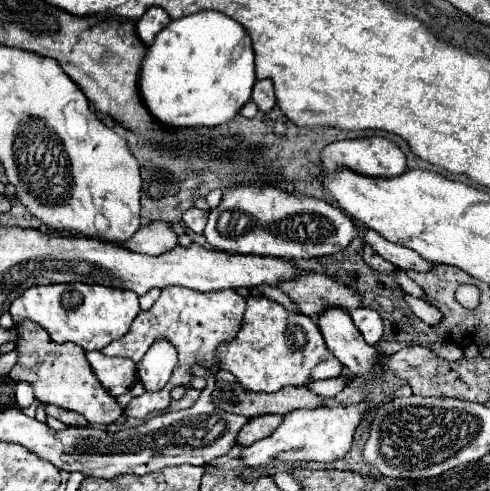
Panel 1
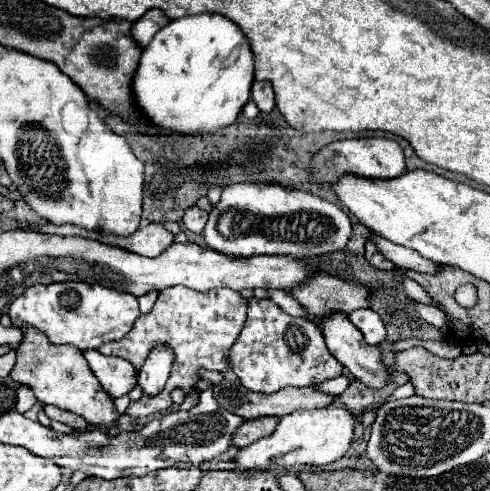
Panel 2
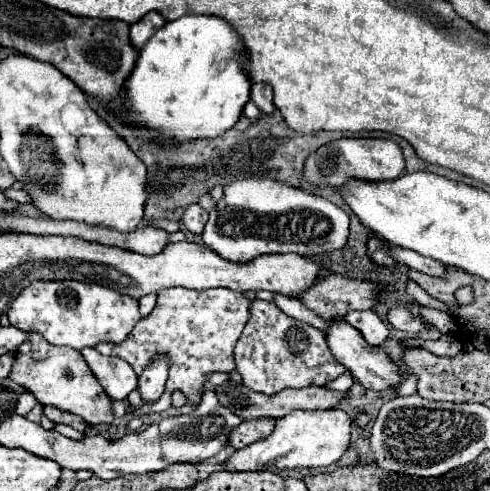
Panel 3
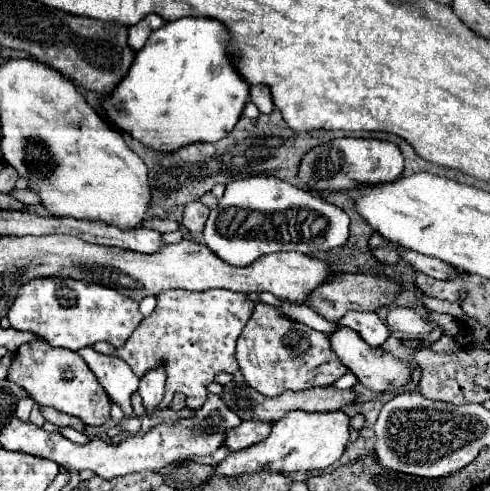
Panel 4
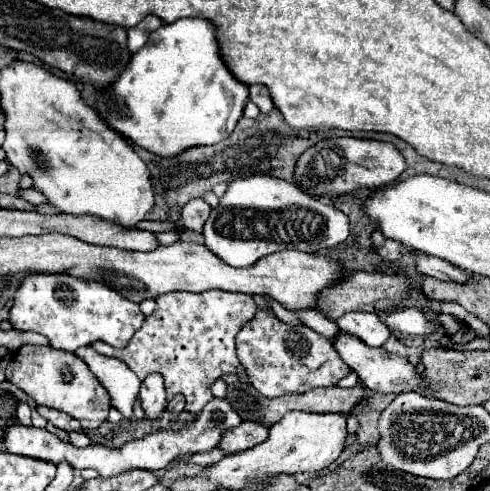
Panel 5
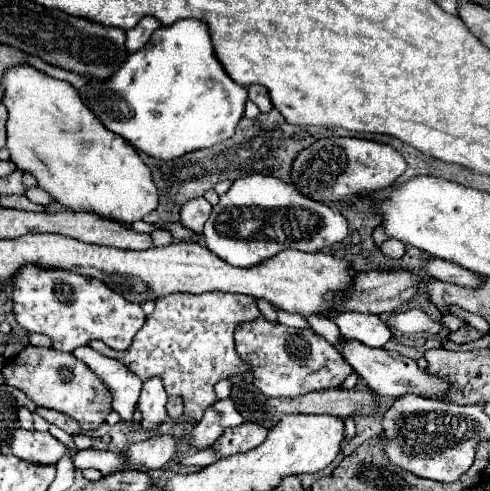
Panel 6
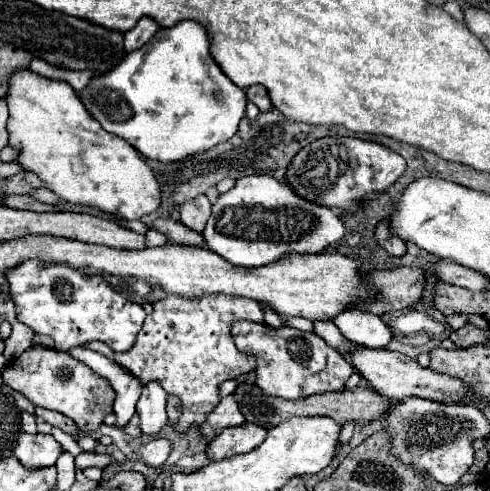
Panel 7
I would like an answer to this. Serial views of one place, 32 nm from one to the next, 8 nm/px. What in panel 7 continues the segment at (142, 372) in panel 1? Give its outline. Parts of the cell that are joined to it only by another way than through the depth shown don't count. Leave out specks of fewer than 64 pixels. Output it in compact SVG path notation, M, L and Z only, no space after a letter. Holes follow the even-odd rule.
M156 380L142 386L142 396L138 400L136 412L140 414L140 430L144 434L158 434L166 426L166 396L168 394Z

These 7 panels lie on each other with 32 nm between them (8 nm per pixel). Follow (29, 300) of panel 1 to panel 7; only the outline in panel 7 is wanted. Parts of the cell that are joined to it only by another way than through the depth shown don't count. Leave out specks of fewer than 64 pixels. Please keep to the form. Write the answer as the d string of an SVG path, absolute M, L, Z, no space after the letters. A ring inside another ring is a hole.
M26 260L22 266L6 274L10 294L16 304L18 322L32 328L36 334L46 334L54 340L56 350L70 350L86 342L100 340L116 352L132 348L140 332L146 312L140 304L128 302L114 292L102 278L80 274L68 266L44 264L40 260Z

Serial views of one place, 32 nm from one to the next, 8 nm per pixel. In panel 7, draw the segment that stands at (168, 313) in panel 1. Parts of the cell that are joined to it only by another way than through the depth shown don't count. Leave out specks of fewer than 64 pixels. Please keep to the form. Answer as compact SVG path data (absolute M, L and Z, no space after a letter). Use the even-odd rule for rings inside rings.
M168 296L168 300L160 300L154 304L154 312L146 316L144 326L136 336L136 344L128 352L114 352L102 342L86 344L86 348L92 348L102 356L118 362L120 366L130 370L142 384L158 380L168 394L180 396L184 412L178 420L178 426L186 430L188 426L202 424L210 408L220 402L218 384L222 380L232 380L254 370L252 356L240 354L234 346L230 330L236 320L264 322L264 314L256 300L242 296Z

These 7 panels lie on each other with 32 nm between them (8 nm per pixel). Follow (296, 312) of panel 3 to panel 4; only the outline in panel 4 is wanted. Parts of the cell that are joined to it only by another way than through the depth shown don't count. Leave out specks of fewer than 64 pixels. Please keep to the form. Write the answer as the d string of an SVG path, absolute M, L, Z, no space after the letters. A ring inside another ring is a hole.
M280 300L280 306L282 306L282 312L298 322L304 322L306 326L310 328L316 328L318 332L324 332L324 334L330 334L330 330L334 330L334 324L324 320L320 314L316 314L312 308L308 308L306 304L300 304L300 302L288 302L288 300Z

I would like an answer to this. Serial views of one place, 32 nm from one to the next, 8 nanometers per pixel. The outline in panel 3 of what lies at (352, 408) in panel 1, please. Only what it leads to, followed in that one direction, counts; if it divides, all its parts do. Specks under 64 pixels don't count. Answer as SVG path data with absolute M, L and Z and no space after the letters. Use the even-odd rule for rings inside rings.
M342 408L330 410L296 410L288 416L276 420L276 428L268 438L254 442L242 450L236 450L234 456L226 462L226 470L248 472L248 470L268 470L280 475L281 471L295 468L318 468L330 466L342 458L350 446L352 416Z

